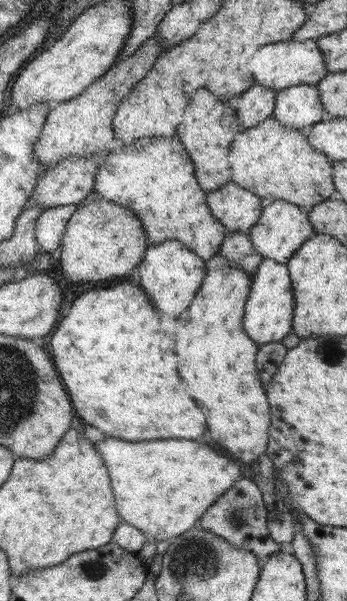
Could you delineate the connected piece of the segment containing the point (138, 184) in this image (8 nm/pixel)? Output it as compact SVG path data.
M177 135L170 138L162 136L139 138L132 144L125 144L120 150L105 154L95 172L93 190L98 192L102 199L134 211L136 219L142 223L149 246L176 240L206 261L218 254L224 238L230 233L222 227L222 224L218 223L218 219L214 219L214 214L210 213L210 207L206 204L207 193L200 188L194 171L194 163L183 149Z

